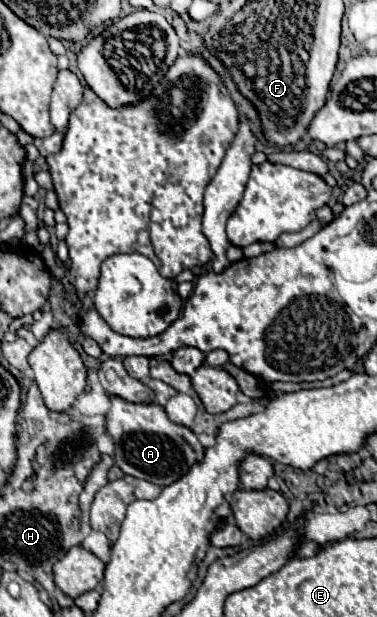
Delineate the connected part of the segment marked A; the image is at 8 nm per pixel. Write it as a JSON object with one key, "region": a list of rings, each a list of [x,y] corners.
{"region":[[[111,398],[111,410],[107,412],[107,432],[115,438],[115,464],[129,476],[167,486],[185,476],[191,464],[203,460],[205,448],[197,436],[187,428],[171,422],[167,412],[159,404],[131,404],[121,398]]]}

